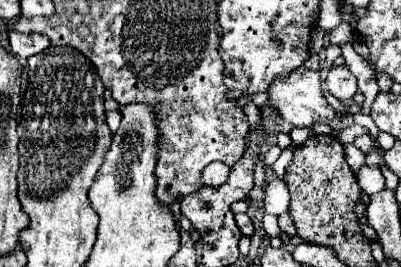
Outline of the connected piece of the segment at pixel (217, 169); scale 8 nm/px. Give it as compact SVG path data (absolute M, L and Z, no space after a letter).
M213 162L213 164L205 166L205 170L201 174L201 184L217 188L223 182L227 182L227 176L229 176L229 166L225 166L223 162Z

